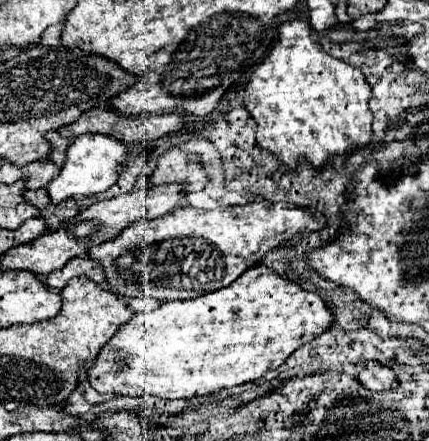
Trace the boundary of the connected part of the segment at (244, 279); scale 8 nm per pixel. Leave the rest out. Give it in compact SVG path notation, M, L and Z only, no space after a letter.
M266 266L246 270L234 284L194 300L164 302L150 312L136 312L102 346L88 368L88 380L100 394L192 398L252 382L284 364L302 344L318 338L332 324L332 314L316 292L306 292Z

